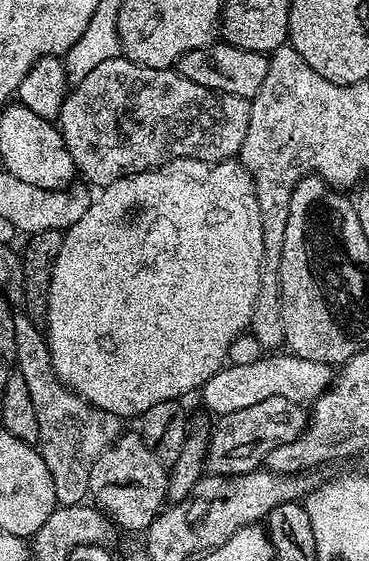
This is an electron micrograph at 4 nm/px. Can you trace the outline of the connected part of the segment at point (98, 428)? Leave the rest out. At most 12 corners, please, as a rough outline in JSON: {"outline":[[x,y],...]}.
{"outline":[[44,369],[37,446],[60,505],[89,496],[97,459],[124,431]]}

